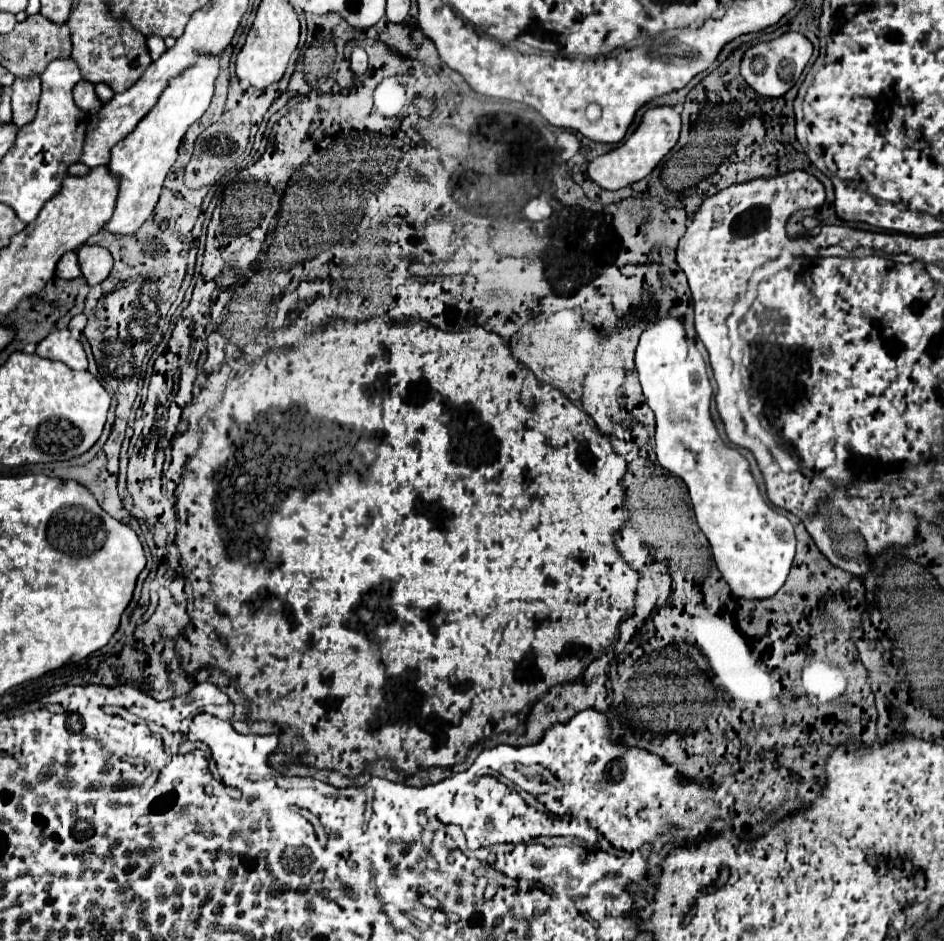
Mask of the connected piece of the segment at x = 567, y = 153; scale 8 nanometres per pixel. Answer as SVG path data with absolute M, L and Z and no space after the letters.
M561 133L557 137L557 147L559 147L559 155L563 161L569 161L577 151L579 151L579 141L573 133Z

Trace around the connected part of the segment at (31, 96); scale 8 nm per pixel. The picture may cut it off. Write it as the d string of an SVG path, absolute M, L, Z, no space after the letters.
M17 77L15 79L11 105L13 105L13 123L17 129L21 129L23 125L27 125L35 119L39 93L41 93L39 77L31 77L31 79L19 79Z

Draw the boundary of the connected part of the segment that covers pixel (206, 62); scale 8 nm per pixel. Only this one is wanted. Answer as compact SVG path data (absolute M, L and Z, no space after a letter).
M199 57L195 65L187 67L179 77L173 77L167 89L159 95L155 107L139 121L137 129L121 139L111 149L109 169L119 179L119 199L113 213L113 219L105 225L111 233L131 235L135 233L145 219L153 213L163 181L177 159L177 149L187 133L187 129L207 111L213 99L213 85L219 75L219 57Z

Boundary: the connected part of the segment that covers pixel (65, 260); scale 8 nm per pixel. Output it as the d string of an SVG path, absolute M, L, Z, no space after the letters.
M65 253L61 257L61 261L57 263L57 271L55 271L57 277L61 279L77 279L81 277L81 269L79 269L79 261L77 261L77 253Z

